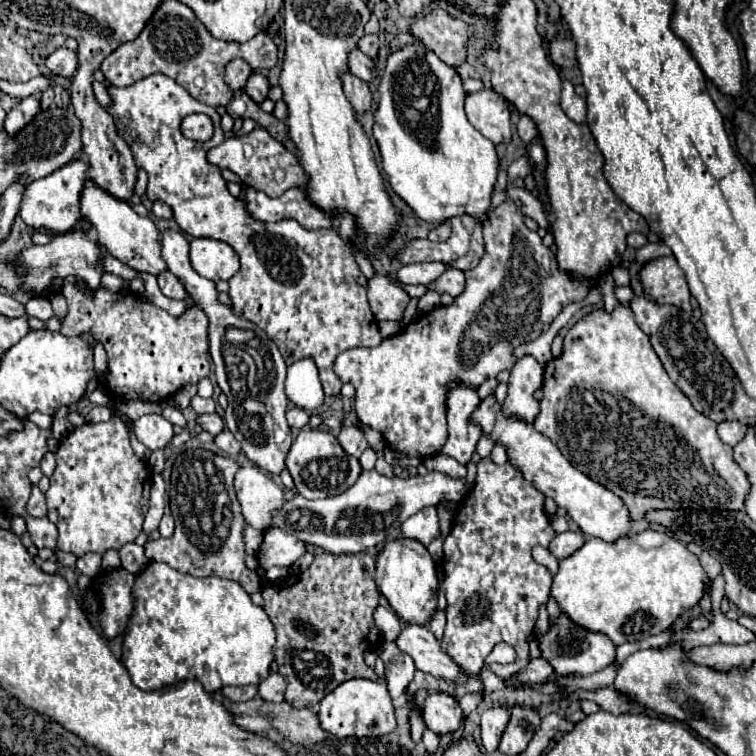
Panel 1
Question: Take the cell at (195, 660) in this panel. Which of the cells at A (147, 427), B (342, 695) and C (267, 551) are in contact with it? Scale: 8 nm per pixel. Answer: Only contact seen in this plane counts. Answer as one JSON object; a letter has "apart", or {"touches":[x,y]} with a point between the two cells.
{"A":"apart","B":"apart","C":"apart"}

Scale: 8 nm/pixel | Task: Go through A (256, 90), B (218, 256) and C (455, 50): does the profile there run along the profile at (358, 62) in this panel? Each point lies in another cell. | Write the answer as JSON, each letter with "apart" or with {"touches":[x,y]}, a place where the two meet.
{"A":"apart","B":"apart","C":"apart"}

